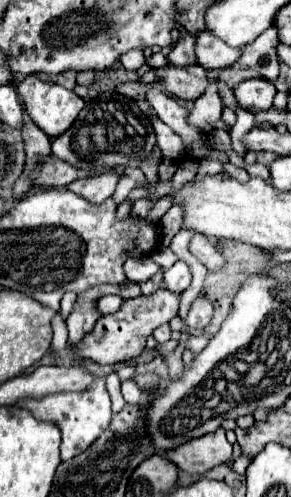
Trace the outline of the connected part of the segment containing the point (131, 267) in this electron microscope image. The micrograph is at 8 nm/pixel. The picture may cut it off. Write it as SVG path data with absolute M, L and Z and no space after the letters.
M141 256L141 258L127 258L127 264L123 264L125 276L127 280L133 280L137 284L147 282L161 266L157 266L149 256Z

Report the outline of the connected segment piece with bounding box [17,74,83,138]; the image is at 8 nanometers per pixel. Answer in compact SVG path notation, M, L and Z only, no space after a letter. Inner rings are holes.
M33 74L23 78L17 92L25 100L31 120L49 138L61 136L83 110L83 98L79 98L73 90L51 82L41 82Z

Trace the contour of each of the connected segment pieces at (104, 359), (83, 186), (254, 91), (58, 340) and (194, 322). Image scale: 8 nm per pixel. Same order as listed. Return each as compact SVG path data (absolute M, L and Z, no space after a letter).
M155 290L149 296L137 296L133 300L123 300L121 308L115 314L101 316L95 322L95 328L89 332L87 340L83 344L71 346L77 358L81 360L93 360L97 364L123 364L123 362L135 362L135 358L145 350L145 340L153 334L155 328L161 324L167 324L173 316L177 316L181 294L175 294L171 290Z
M107 172L107 174L95 176L95 178L75 180L67 188L71 192L75 192L77 196L83 196L91 204L103 204L103 200L107 200L115 192L117 182L119 182L119 174L117 172Z
M251 78L243 80L241 84L235 86L235 98L239 100L241 106L255 106L255 108L271 108L273 106L273 96L275 96L275 86L269 80L263 78Z
M61 312L53 318L53 346L55 352L63 352L67 348L67 326L65 320L61 318Z
M199 296L199 298L191 304L191 308L189 308L189 314L187 314L187 318L185 318L185 324L187 324L189 328L199 328L199 330L203 330L203 328L209 324L211 316L213 316L213 304L211 304L205 296Z

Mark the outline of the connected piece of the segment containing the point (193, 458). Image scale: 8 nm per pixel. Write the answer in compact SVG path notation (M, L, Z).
M217 428L211 434L187 440L187 444L173 448L173 452L163 452L163 458L169 458L183 472L203 474L219 464L225 464L231 458L231 452L233 448L225 438L225 430Z

